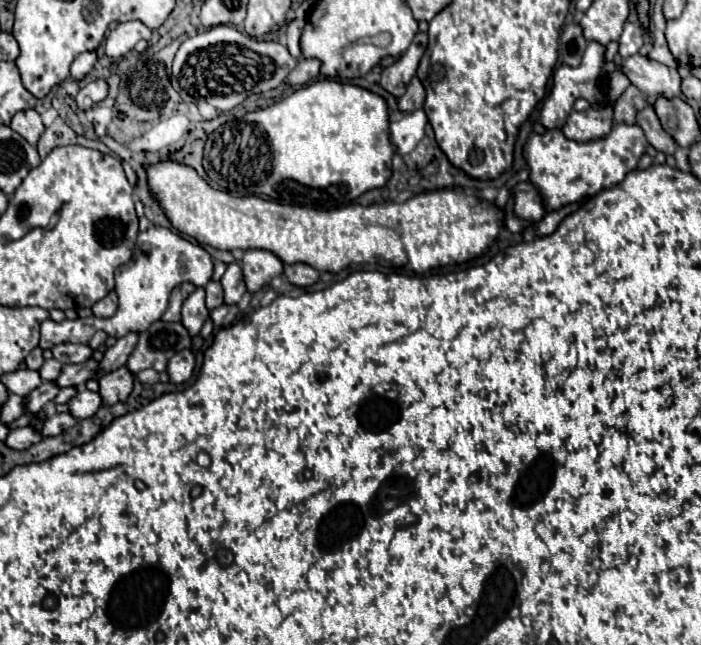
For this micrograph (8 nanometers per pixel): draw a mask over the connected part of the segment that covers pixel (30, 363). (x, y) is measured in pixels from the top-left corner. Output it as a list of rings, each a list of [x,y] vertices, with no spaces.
[[[38,346],[38,348],[34,348],[34,350],[28,354],[26,366],[28,366],[30,370],[40,370],[42,364],[44,364],[44,352],[42,352],[42,348]]]

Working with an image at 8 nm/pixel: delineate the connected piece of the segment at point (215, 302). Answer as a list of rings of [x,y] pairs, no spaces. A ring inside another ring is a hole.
[[[208,282],[206,284],[206,306],[210,308],[210,310],[214,310],[214,308],[218,308],[218,306],[222,306],[224,304],[224,298],[222,298],[222,286],[220,286],[220,282]]]

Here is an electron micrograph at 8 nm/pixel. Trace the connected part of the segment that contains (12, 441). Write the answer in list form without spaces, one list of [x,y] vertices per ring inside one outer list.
[[[24,426],[24,428],[10,430],[10,434],[6,438],[6,444],[14,450],[26,450],[26,448],[30,448],[32,444],[36,444],[40,440],[42,440],[40,430],[36,430],[34,426]]]

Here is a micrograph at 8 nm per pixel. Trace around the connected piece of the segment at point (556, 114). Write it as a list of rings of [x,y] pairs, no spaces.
[[[588,44],[586,52],[584,52],[584,58],[582,58],[582,64],[578,68],[570,68],[570,66],[560,66],[556,72],[554,72],[554,78],[552,78],[552,88],[544,100],[544,106],[542,106],[542,124],[546,128],[562,128],[564,126],[564,120],[568,118],[568,114],[572,112],[572,106],[578,98],[586,98],[588,102],[592,102],[594,106],[600,106],[600,102],[604,100],[602,98],[602,92],[598,90],[596,82],[602,74],[602,66],[604,66],[604,54],[606,54],[606,46],[604,44]]]

